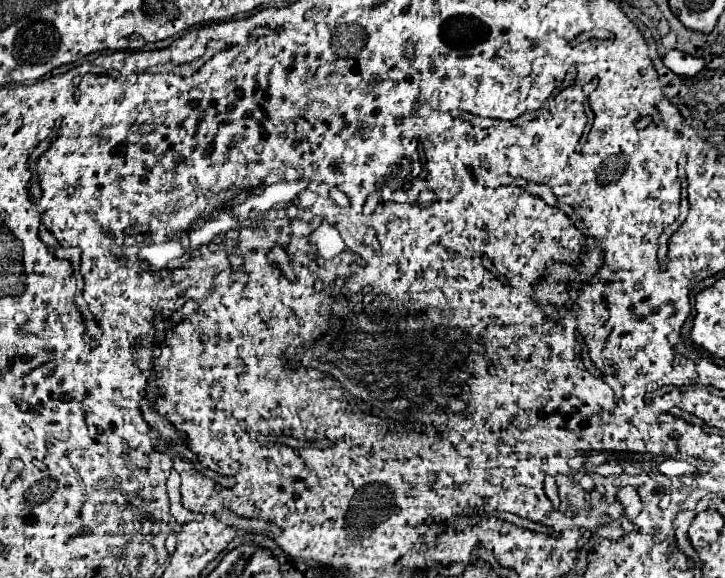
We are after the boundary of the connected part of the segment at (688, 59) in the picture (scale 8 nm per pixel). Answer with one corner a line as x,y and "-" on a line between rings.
671,50
664,56
664,64
678,76
696,76
700,70
704,70
706,60
684,54
679,50

